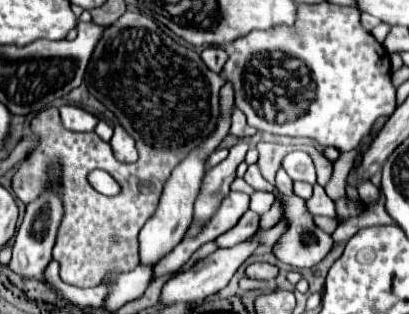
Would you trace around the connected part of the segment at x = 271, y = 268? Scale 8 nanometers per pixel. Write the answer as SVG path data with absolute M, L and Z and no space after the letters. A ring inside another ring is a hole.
M254 262L246 268L248 278L258 278L258 280L272 280L278 276L278 266L268 264L268 262Z

